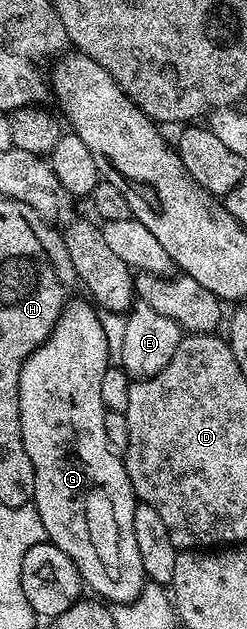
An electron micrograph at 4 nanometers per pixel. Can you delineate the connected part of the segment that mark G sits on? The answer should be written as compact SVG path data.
M67 301L62 309L62 315L54 330L50 333L50 339L42 344L36 352L23 364L20 372L20 388L18 389L18 399L20 400L20 432L24 440L24 452L28 452L28 460L32 460L34 469L34 497L32 505L38 511L40 520L46 529L46 536L49 541L54 543L60 552L64 552L76 564L80 572L83 583L95 590L99 599L105 600L110 604L125 604L134 602L142 595L143 586L147 585L148 579L144 572L144 564L140 564L140 551L136 548L136 532L132 532L132 516L136 499L134 489L128 480L125 461L108 444L108 435L104 433L104 416L106 415L106 405L100 400L100 384L104 381L104 372L112 365L109 354L108 341L105 340L104 329L101 327L100 314L89 301L74 302Z

